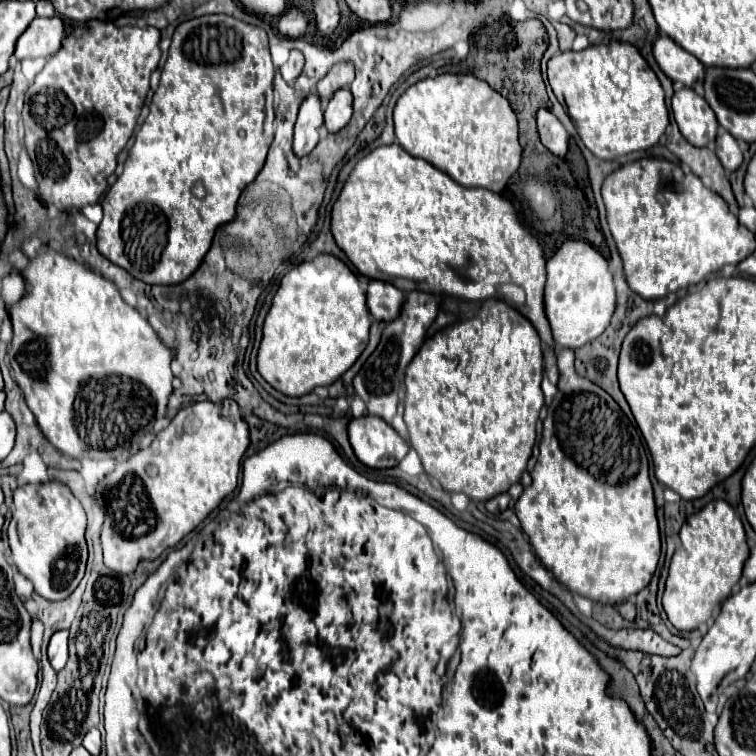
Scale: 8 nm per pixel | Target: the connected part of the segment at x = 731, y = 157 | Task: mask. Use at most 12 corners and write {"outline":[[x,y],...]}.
{"outline":[[717,133],[715,151],[725,171],[735,171],[743,163],[739,141]]}

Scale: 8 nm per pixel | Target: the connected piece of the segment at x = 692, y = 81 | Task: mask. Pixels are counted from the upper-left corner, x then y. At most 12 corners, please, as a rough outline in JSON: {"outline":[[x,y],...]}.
{"outline":[[659,33],[653,57],[661,71],[695,87],[705,67]]}

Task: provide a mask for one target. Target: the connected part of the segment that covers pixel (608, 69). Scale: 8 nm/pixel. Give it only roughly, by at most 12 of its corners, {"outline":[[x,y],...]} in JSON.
{"outline":[[631,43],[549,59],[581,141],[611,161],[669,125],[663,87]]}

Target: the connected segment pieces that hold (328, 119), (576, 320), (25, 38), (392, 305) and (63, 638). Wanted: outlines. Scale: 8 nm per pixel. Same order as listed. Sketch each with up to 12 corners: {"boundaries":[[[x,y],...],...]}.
{"boundaries":[[[335,91],[325,107],[325,127],[335,133],[353,115],[353,95]],[[569,239],[547,261],[557,347],[599,337],[615,309],[607,261]],[[35,17],[15,57],[51,57],[67,37],[61,17]],[[371,279],[367,309],[377,321],[399,315],[403,291]],[[57,631],[47,653],[55,671],[67,663],[69,631]]]}

